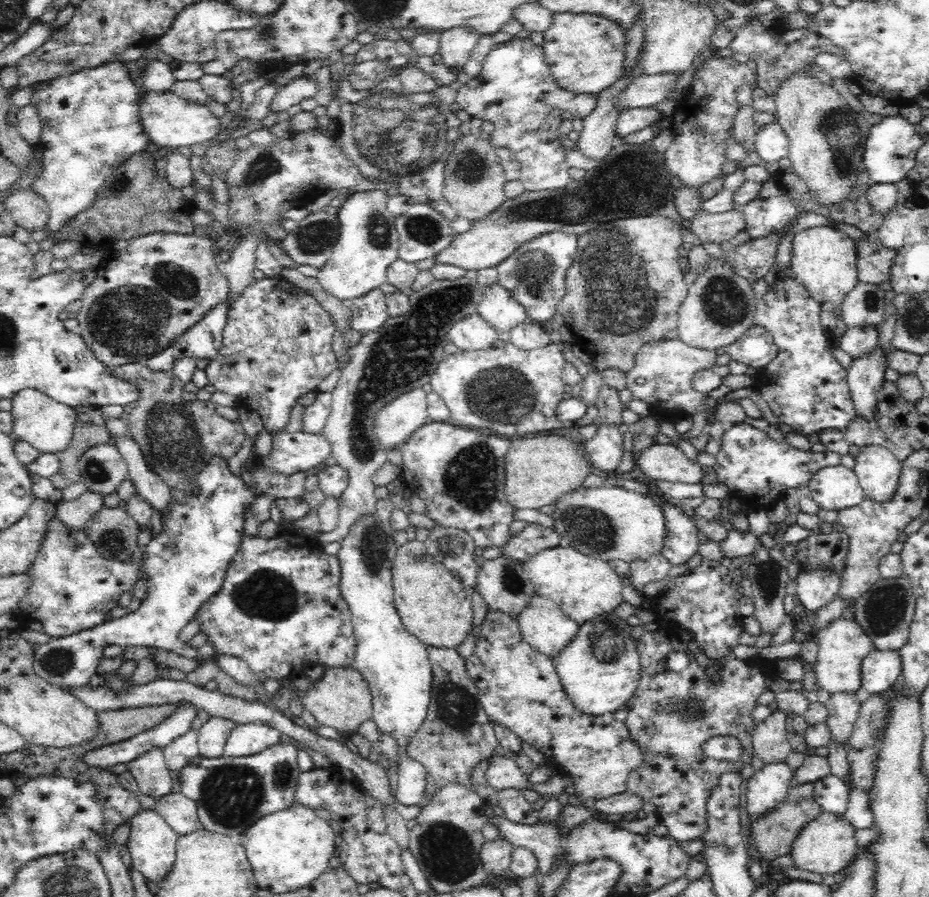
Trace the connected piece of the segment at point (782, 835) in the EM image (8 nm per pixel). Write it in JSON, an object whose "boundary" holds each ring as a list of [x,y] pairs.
{"boundary":[[[794,783],[784,800],[779,802],[774,810],[762,817],[755,818],[751,823],[756,849],[760,852],[760,858],[772,861],[778,856],[789,854],[794,839],[801,833],[803,827],[822,813],[821,807],[815,801],[813,788],[813,783],[799,785]]]}

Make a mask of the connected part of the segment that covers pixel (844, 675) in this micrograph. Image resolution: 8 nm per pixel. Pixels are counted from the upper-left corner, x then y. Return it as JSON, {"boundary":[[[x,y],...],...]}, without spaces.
{"boundary":[[[836,618],[830,624],[815,629],[818,654],[814,666],[818,687],[830,694],[857,693],[862,687],[862,661],[873,649],[872,639],[865,630],[849,618]]]}

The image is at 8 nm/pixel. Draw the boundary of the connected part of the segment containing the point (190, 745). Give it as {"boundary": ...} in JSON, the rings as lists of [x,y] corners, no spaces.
{"boundary":[[[192,729],[183,736],[176,738],[163,749],[166,766],[177,780],[178,773],[184,766],[188,766],[192,759],[199,756],[198,734]]]}

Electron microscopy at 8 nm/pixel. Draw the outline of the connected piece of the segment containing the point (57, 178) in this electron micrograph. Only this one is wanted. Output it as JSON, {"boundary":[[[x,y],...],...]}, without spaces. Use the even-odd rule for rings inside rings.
{"boundary":[[[119,59],[113,60],[112,62],[104,63],[103,65],[97,66],[93,69],[80,69],[78,72],[64,77],[46,79],[45,81],[34,83],[32,85],[32,90],[34,90],[34,92],[32,93],[30,102],[34,106],[37,106],[37,111],[41,118],[42,130],[40,143],[36,145],[41,159],[41,173],[31,184],[31,191],[42,196],[42,199],[50,208],[51,216],[45,231],[48,236],[52,236],[53,233],[59,232],[63,228],[66,228],[78,213],[84,212],[84,210],[87,210],[95,202],[95,199],[105,185],[106,178],[113,176],[118,166],[124,163],[126,158],[130,158],[133,154],[146,150],[146,146],[148,146],[151,142],[146,136],[146,133],[144,133],[142,123],[139,119],[140,105],[138,105],[138,102],[140,102],[143,89],[130,79],[130,71],[128,71],[128,67],[126,67],[124,61],[120,61]]]}

